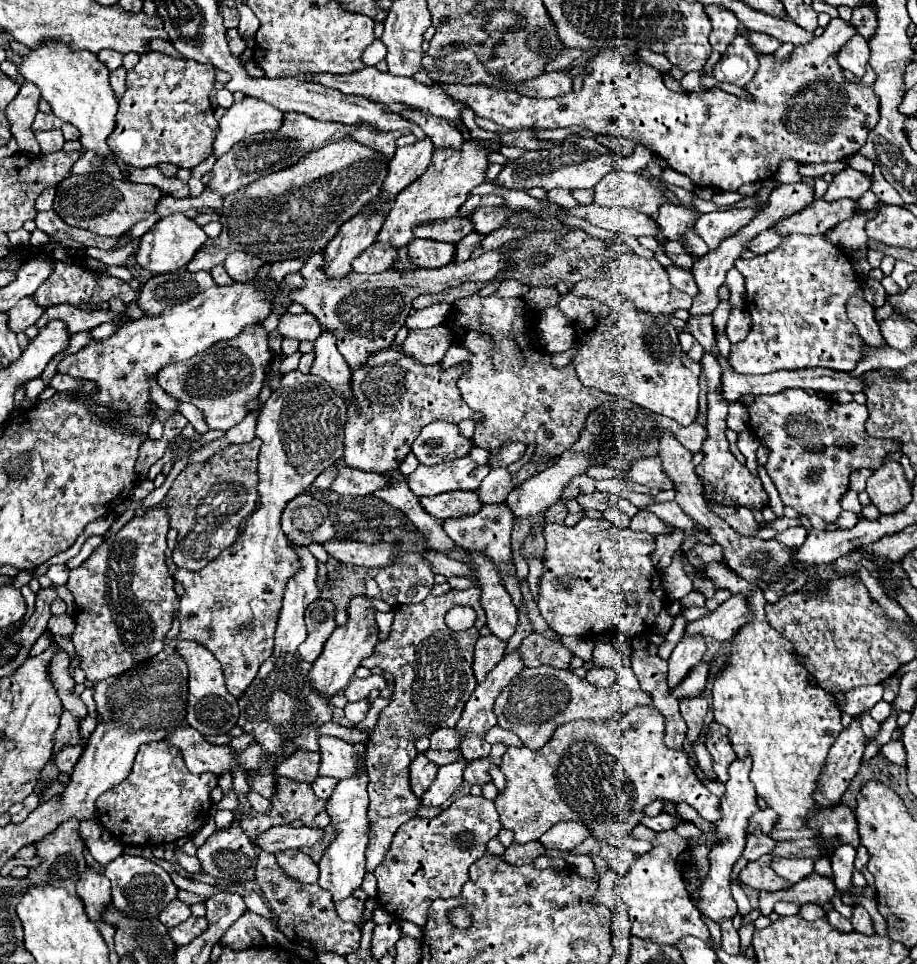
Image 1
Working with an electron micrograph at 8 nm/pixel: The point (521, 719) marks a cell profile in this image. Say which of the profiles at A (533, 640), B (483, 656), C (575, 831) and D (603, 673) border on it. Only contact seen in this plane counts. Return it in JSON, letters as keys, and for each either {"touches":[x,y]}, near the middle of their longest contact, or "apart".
{"A":{"touches":[546,665]},"B":"apart","C":"apart","D":{"touches":[598,686]}}

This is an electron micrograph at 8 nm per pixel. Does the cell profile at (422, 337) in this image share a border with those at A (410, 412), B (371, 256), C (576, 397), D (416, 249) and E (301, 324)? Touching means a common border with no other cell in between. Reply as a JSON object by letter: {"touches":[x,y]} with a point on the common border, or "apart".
{"A":{"touches":[414,360]},"B":"apart","C":{"touches":[449,332]},"D":"apart","E":"apart"}

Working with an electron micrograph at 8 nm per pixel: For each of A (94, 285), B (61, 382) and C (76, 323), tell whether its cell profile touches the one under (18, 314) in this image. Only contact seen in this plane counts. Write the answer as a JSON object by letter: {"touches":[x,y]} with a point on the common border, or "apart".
{"A":{"touches":[37,302]},"B":"apart","C":{"touches":[40,316]}}

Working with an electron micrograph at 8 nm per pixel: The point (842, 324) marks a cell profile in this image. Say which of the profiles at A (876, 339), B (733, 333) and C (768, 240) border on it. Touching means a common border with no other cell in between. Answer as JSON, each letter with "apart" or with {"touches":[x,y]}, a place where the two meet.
{"A":{"touches":[851,320]},"B":{"touches":[750,326]},"C":{"touches":[774,248]}}

